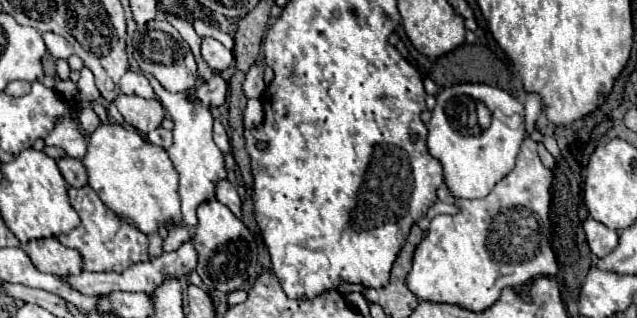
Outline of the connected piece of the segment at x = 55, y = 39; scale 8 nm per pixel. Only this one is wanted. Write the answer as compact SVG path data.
M45 32L43 34L43 40L47 44L47 50L53 54L53 58L69 58L73 54L73 46L59 34L53 34L53 32Z

